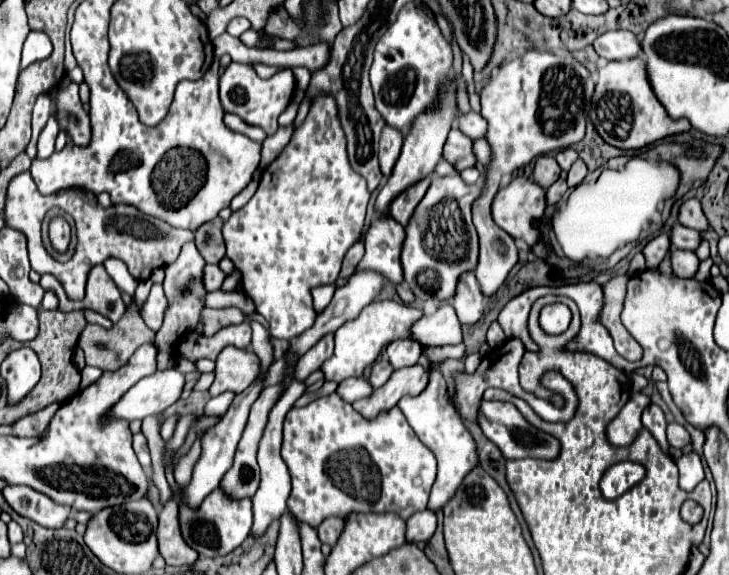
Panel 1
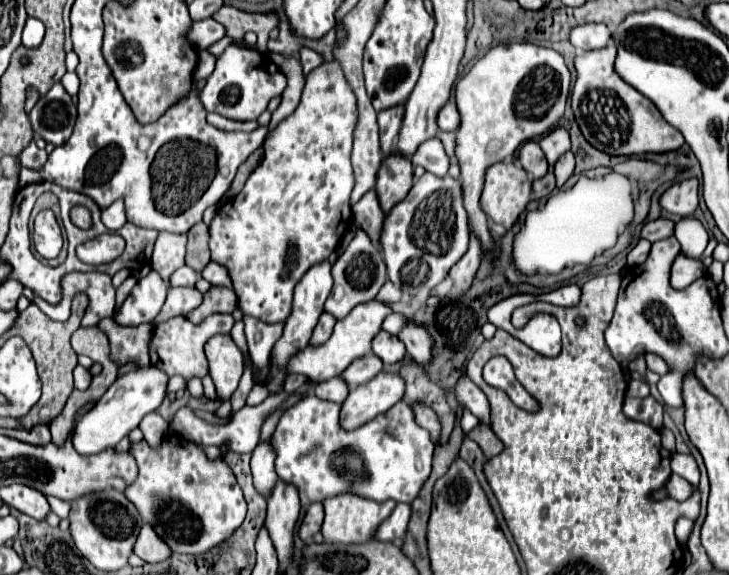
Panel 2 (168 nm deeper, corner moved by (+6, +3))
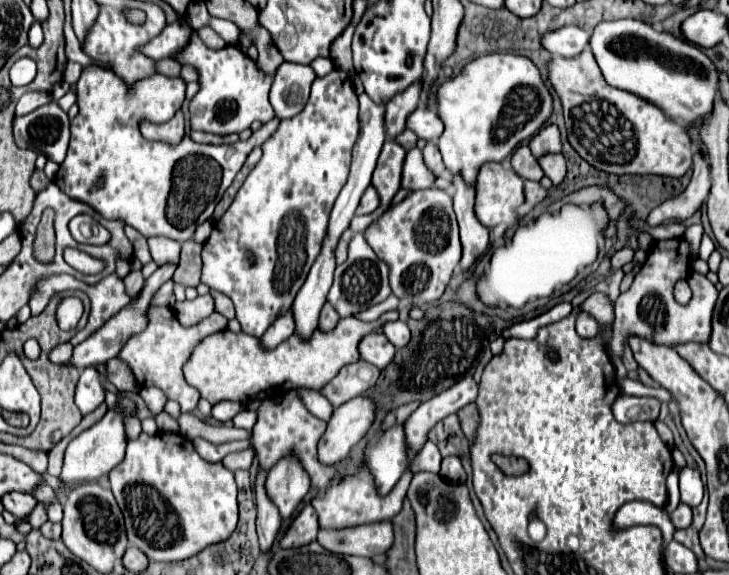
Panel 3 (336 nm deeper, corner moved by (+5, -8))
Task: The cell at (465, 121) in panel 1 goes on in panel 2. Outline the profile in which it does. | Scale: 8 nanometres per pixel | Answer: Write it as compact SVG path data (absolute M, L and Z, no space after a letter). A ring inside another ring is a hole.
M447 101L447 105L441 107L441 111L437 113L437 127L441 131L455 131L457 125L459 125L459 111L453 101Z

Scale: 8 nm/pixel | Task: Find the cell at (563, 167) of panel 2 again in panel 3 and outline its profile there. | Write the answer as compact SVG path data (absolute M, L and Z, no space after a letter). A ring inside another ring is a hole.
M546 154L542 160L538 160L544 174L552 180L554 186L560 186L566 178L566 158L562 154Z

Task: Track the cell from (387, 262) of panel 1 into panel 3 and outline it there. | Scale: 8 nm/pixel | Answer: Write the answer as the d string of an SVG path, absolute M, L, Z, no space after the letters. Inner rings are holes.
M370 186L370 188L364 192L364 196L362 196L362 200L360 200L360 206L358 206L356 214L372 214L378 206L380 206L378 192Z

